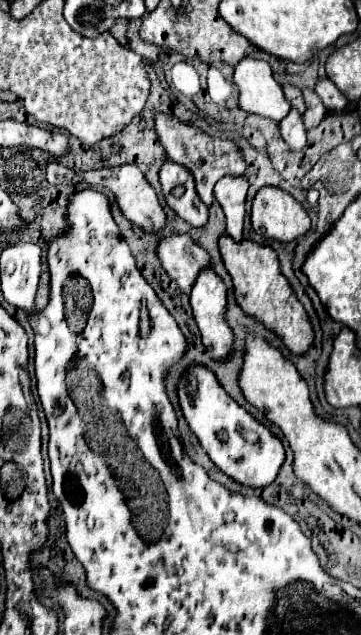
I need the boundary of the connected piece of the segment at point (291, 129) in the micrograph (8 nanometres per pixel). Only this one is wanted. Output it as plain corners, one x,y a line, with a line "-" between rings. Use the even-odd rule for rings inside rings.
290,109
290,113
278,123
278,127
288,149
292,149
292,153
300,153
300,149
304,149
306,145
306,129
302,123
302,115
296,109

